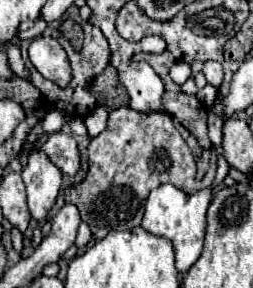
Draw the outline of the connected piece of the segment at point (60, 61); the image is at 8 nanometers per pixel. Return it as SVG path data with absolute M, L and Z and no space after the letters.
M35 37L29 45L29 59L43 77L55 81L61 89L69 85L71 65L65 49L55 37Z

